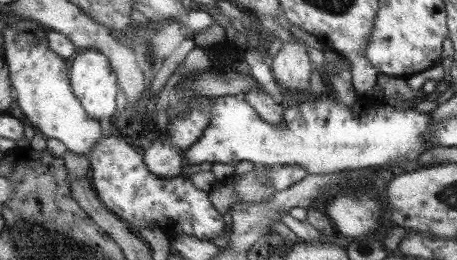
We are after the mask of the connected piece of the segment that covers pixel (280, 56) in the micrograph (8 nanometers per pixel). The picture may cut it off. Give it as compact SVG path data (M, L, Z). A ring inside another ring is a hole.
M294 41L282 44L279 51L271 58L270 64L274 81L283 90L300 92L308 88L308 78L312 72L312 66L308 62L306 50Z

